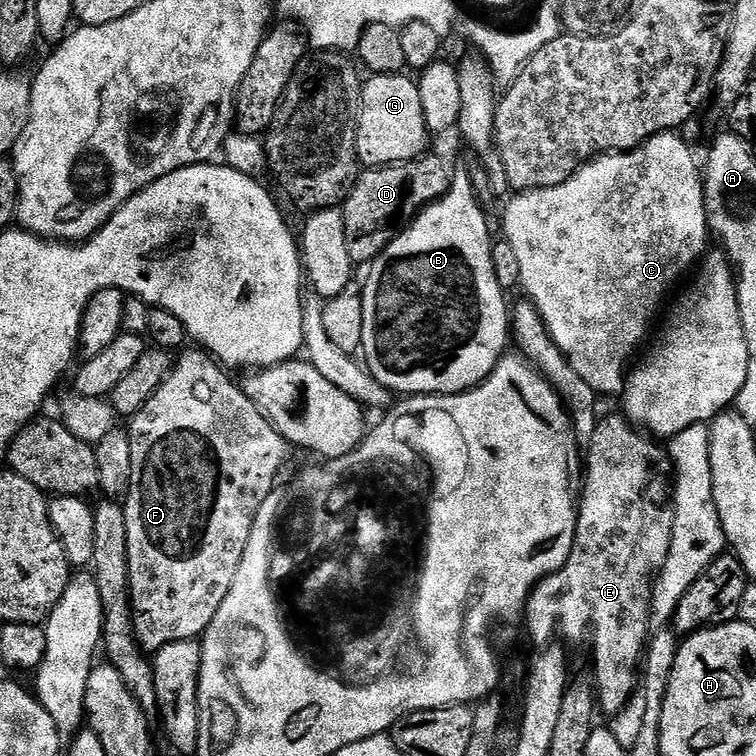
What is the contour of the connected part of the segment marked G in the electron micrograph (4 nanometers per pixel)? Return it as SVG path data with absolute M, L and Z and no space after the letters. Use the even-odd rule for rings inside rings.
M408 74L369 75L360 89L360 116L356 119L356 153L365 169L415 160L429 151L430 133L422 114L420 86Z

